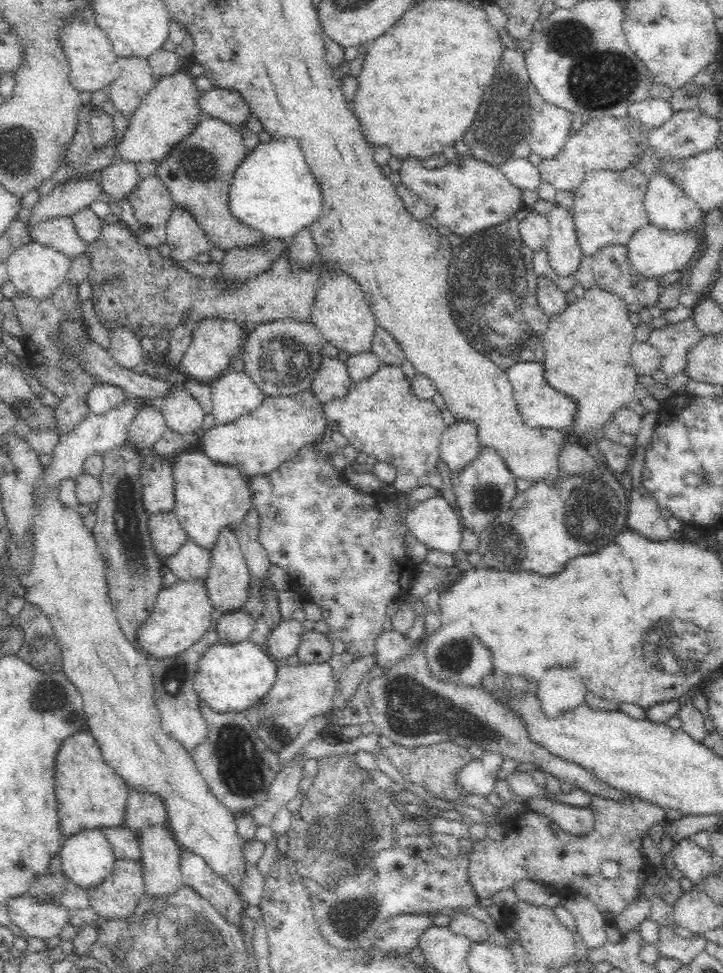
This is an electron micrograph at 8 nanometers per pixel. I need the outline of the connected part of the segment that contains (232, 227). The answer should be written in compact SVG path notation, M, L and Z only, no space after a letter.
M207 117L200 119L194 130L157 164L156 176L166 185L175 206L187 208L218 255L230 248L251 247L268 239L259 230L233 218L227 205L228 188L232 185L240 162L248 153L238 127Z

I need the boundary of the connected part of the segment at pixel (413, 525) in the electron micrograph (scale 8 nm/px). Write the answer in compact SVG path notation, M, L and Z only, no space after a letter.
M436 495L432 498L426 498L422 502L409 504L409 508L410 510L408 510L408 514L405 516L405 524L409 532L419 542L428 546L430 551L437 550L454 555L460 549L464 528L460 526L460 520L458 520L456 512L454 512L454 508L446 498L442 495Z

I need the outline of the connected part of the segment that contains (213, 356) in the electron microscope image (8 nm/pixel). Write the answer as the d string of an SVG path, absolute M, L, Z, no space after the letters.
M217 317L196 322L188 350L185 350L182 356L180 369L193 382L210 384L231 368L230 362L233 358L240 356L240 346L246 339L246 333L244 328L232 319L222 320Z

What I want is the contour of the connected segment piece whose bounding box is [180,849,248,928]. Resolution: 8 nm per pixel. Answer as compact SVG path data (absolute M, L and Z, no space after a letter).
M183 849L180 856L183 884L205 898L221 915L224 915L226 922L241 928L240 919L246 914L248 906L241 891L218 876L201 856Z

